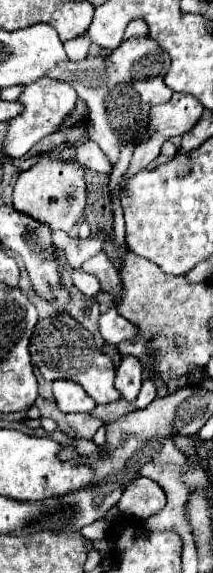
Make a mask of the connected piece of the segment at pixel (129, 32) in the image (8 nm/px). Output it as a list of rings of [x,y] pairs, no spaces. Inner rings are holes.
[[[137,19],[137,21],[133,21],[133,23],[129,23],[129,25],[127,25],[127,29],[125,29],[125,39],[127,39],[127,37],[139,37],[139,35],[147,35],[147,33],[149,33],[147,23],[145,23],[143,19]]]

